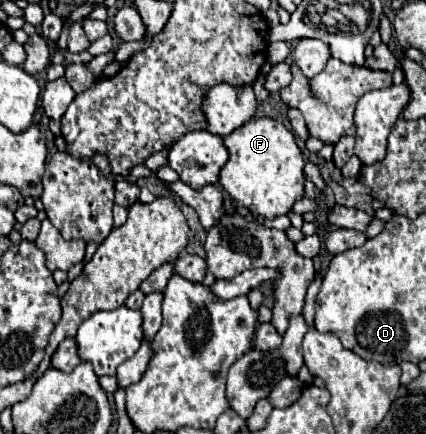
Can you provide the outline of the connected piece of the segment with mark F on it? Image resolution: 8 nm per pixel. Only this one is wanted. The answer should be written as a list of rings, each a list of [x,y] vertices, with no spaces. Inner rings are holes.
[[[253,118],[223,138],[229,160],[221,168],[219,184],[233,198],[237,208],[247,208],[261,218],[277,218],[291,210],[295,200],[303,198],[303,154],[291,130],[273,118]]]

